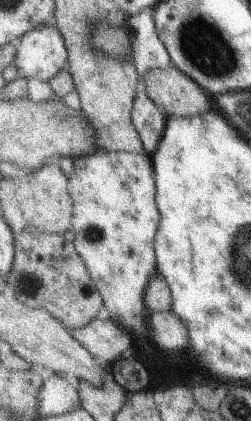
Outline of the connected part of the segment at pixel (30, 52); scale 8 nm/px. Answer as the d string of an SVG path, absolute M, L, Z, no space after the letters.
M55 21L30 31L19 40L16 67L19 77L48 82L68 69L67 40Z

